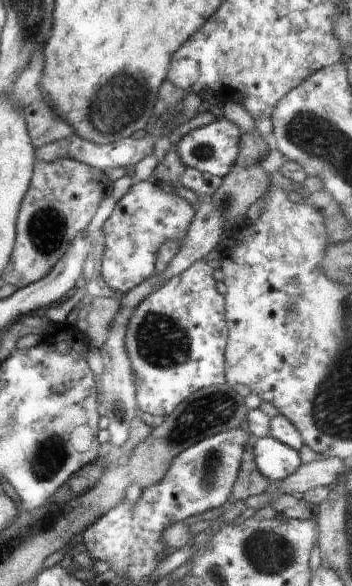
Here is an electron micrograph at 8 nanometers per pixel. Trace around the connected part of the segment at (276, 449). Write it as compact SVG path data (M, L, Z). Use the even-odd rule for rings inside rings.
M271 436L256 439L252 446L256 468L269 481L288 478L302 464L297 450L274 440Z

